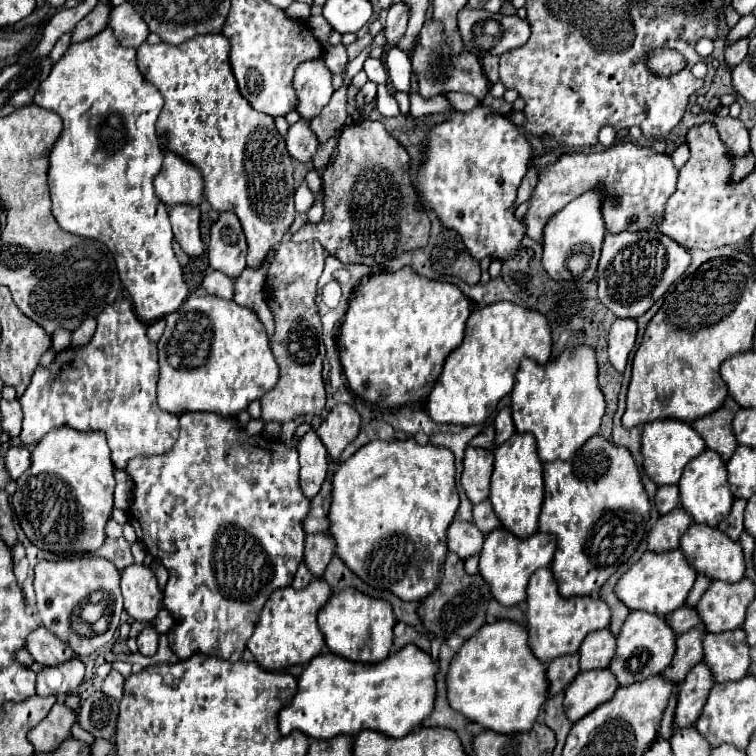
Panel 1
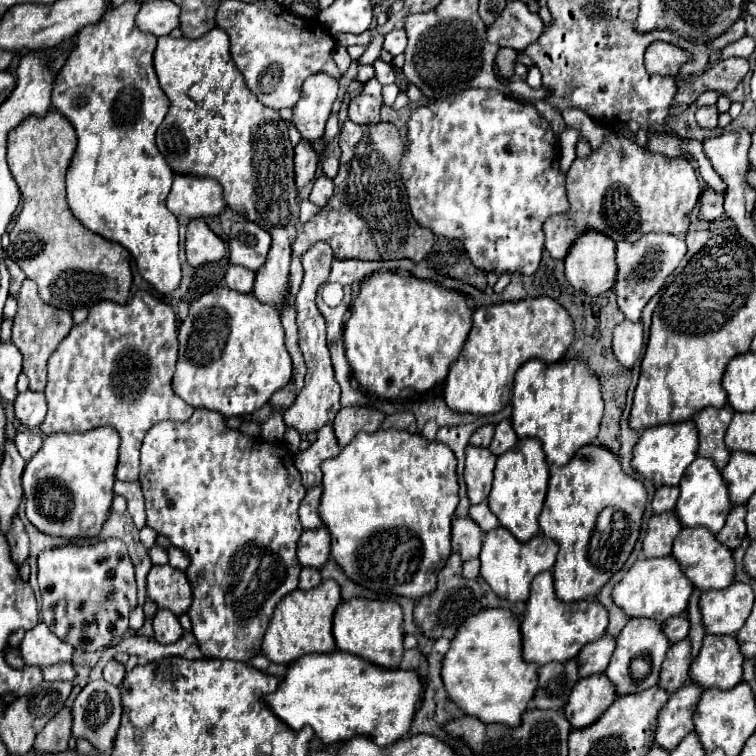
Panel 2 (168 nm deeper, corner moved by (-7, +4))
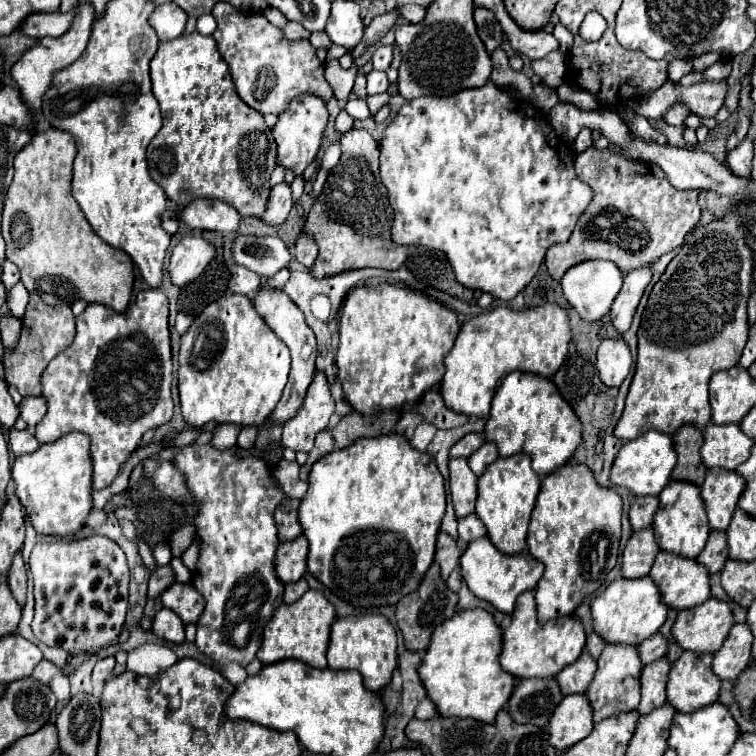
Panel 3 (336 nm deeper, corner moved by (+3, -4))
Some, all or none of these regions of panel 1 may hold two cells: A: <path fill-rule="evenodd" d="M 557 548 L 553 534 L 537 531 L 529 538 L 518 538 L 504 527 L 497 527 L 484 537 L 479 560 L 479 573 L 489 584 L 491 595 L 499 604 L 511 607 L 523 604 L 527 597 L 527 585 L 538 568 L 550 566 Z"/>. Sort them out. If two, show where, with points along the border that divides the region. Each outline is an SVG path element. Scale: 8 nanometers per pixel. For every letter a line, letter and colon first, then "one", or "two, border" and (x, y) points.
A: one

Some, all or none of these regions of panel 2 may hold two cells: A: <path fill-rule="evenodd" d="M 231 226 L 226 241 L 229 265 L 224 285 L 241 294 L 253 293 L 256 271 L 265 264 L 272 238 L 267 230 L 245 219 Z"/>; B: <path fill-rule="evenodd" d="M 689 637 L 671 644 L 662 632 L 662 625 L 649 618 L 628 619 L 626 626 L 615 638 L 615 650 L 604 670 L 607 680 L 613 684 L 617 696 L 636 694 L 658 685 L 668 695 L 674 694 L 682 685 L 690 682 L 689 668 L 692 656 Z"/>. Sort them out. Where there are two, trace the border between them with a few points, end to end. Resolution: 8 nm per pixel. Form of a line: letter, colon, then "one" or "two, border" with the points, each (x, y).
A: two, border (229, 263), (233, 262), (244, 265), (255, 271)
B: two, border (671, 644), (660, 665), (658, 684)

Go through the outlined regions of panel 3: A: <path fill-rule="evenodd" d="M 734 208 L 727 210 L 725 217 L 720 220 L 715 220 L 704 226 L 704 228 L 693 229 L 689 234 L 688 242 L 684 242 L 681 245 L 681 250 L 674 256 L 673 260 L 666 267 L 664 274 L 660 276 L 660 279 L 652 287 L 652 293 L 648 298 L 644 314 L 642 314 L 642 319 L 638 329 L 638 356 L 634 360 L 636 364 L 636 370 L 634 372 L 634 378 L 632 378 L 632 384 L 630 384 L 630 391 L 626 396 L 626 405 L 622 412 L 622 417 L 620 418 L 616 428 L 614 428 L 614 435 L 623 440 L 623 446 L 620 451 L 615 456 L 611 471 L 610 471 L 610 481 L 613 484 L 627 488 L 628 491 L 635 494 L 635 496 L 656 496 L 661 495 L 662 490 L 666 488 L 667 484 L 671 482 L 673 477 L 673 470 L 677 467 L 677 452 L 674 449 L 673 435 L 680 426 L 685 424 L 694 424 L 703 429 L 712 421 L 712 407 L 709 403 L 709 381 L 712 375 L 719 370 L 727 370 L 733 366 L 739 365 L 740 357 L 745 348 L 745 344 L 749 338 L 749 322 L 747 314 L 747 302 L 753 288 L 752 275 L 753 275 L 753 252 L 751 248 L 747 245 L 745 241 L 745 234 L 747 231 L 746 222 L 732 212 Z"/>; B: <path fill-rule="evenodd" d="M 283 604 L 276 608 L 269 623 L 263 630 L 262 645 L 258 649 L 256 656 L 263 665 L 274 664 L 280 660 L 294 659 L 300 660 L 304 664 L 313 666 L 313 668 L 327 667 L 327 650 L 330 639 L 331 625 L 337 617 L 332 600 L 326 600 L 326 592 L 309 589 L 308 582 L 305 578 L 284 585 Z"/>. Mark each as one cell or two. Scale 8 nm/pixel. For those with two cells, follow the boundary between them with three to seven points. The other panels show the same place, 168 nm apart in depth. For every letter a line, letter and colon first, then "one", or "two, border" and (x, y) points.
A: two, border (672, 435), (657, 429), (649, 429), (641, 435), (624, 442)
B: two, border (309, 589), (296, 601), (283, 603)

